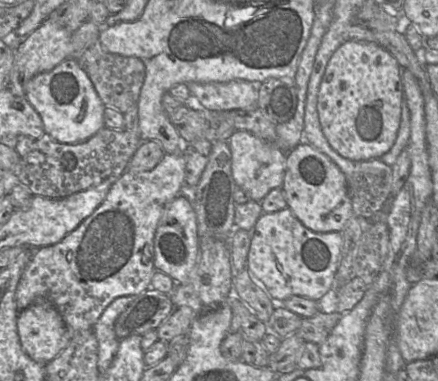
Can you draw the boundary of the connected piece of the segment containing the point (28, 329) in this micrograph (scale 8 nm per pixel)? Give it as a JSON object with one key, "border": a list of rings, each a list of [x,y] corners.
{"border":[[[37,299],[19,311],[17,332],[23,351],[41,364],[57,357],[68,345],[72,333],[47,299]]]}

